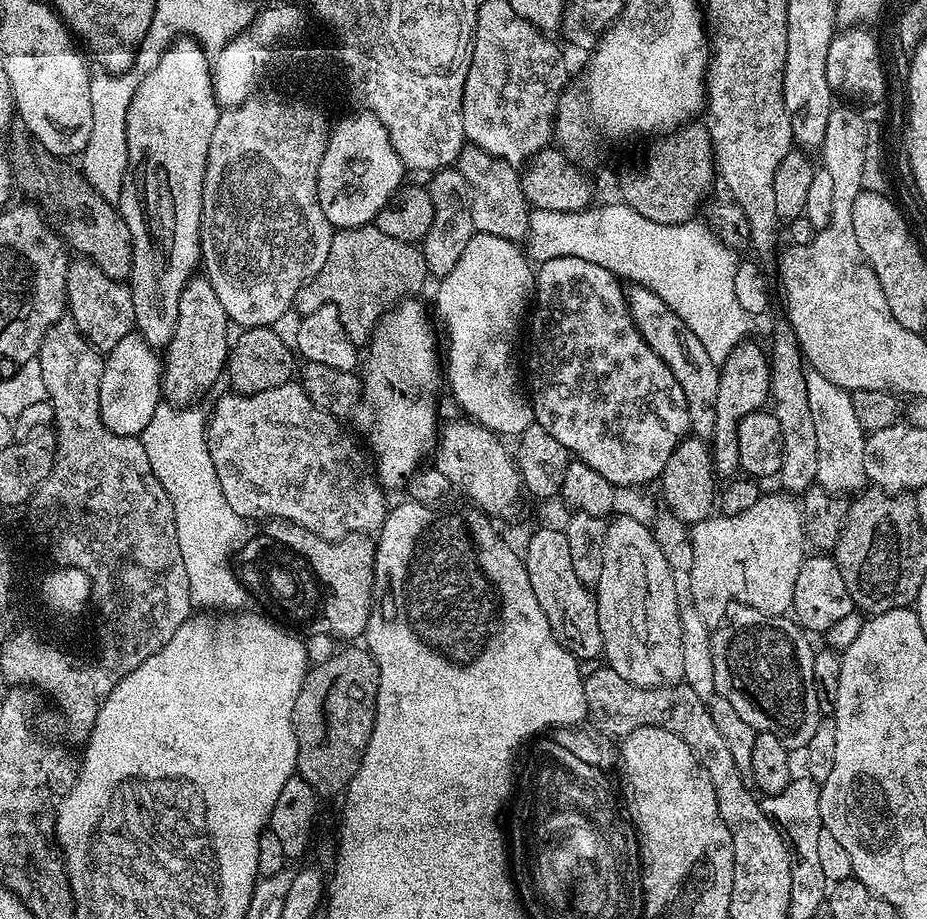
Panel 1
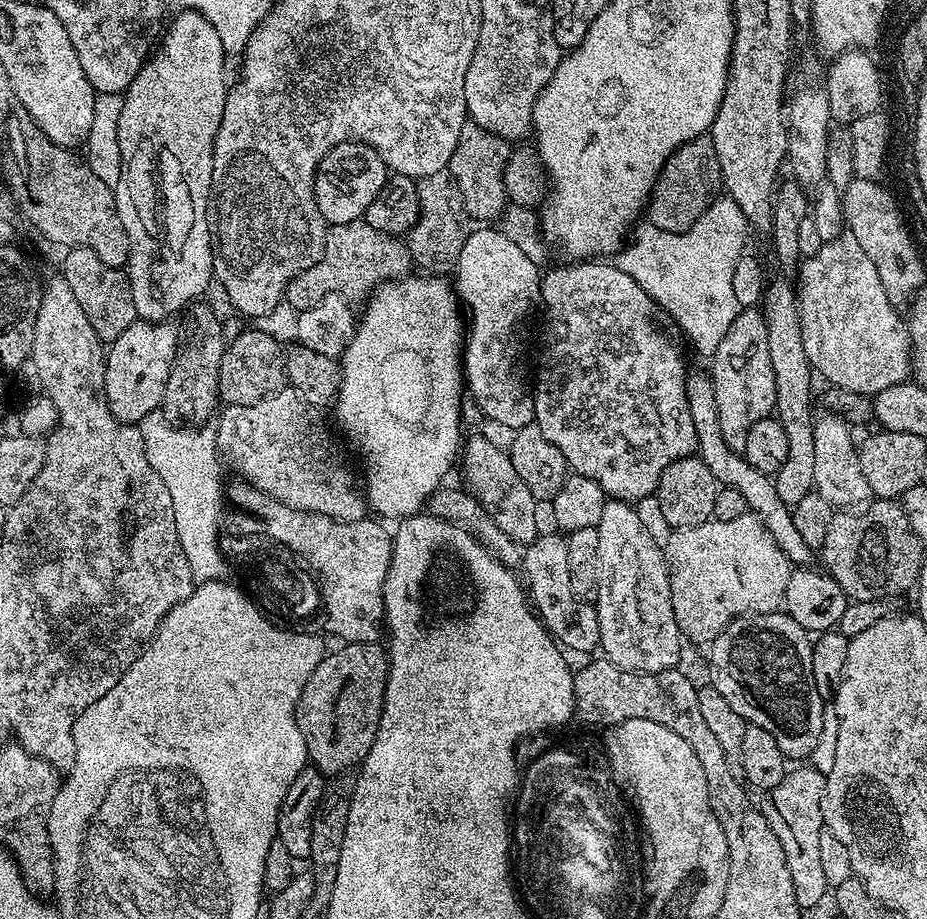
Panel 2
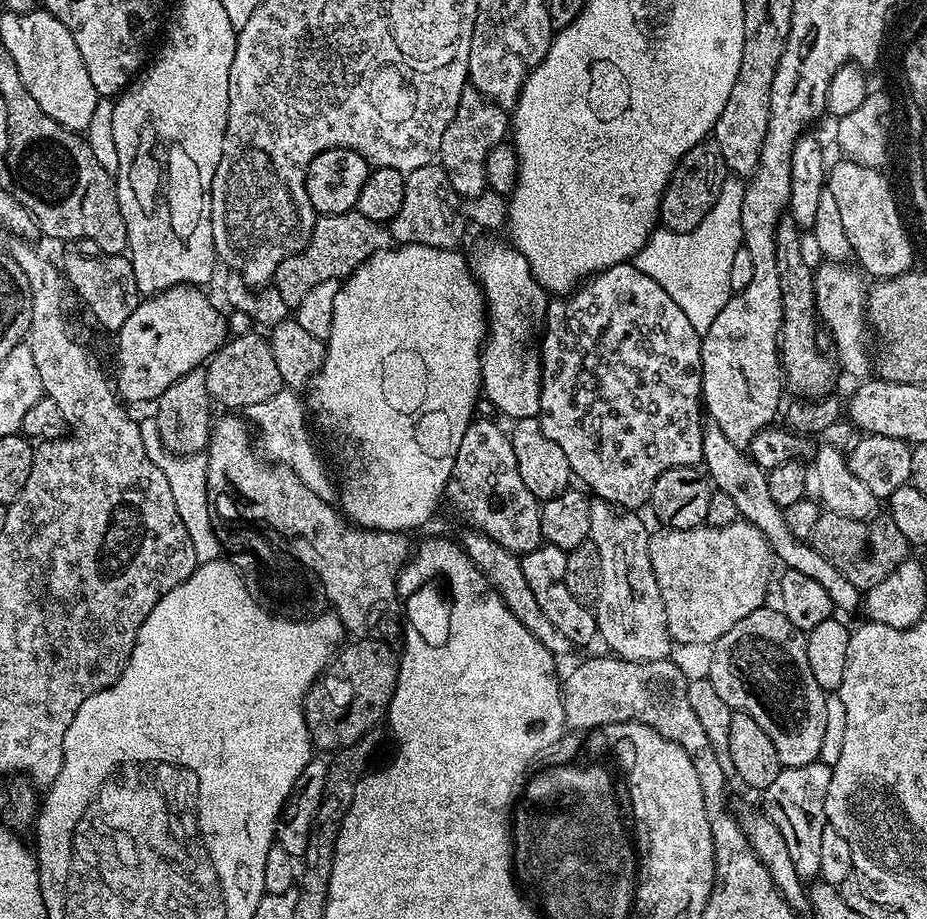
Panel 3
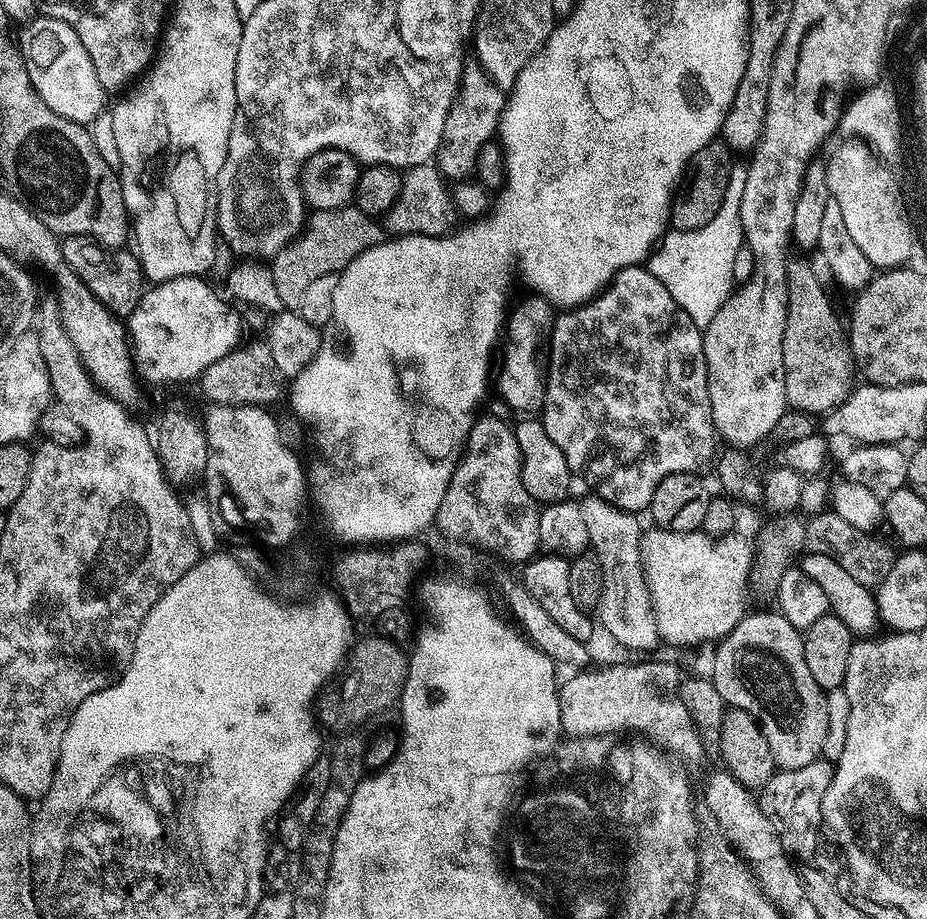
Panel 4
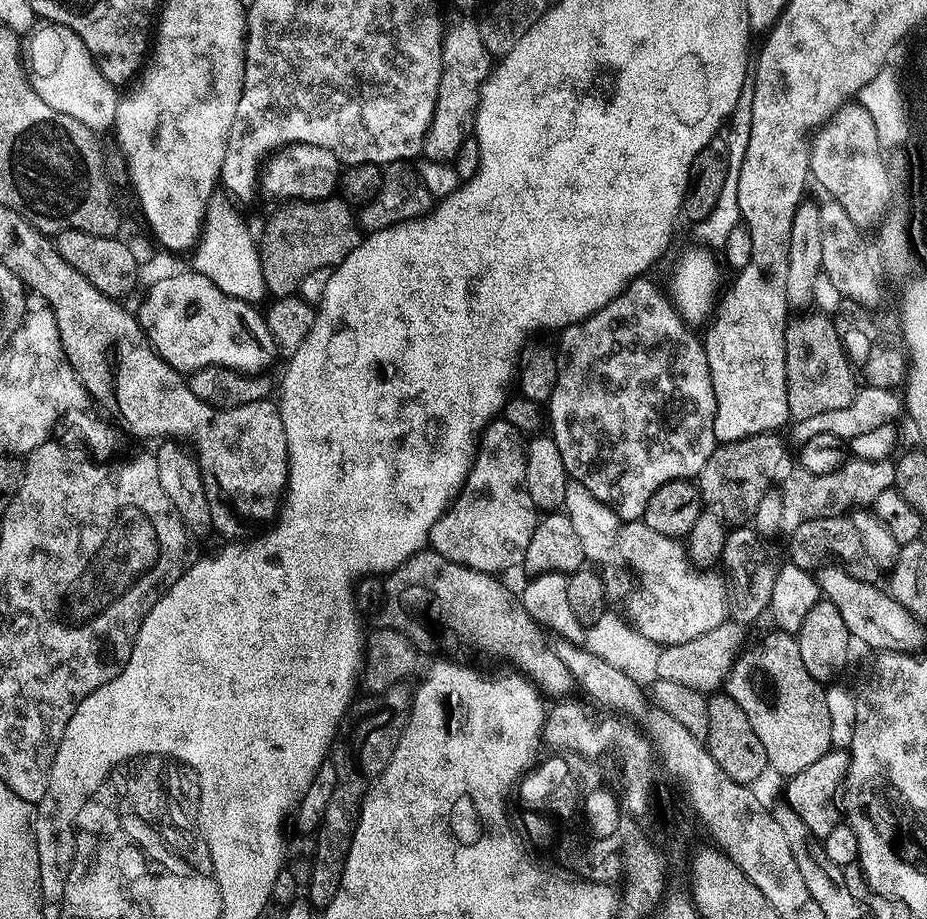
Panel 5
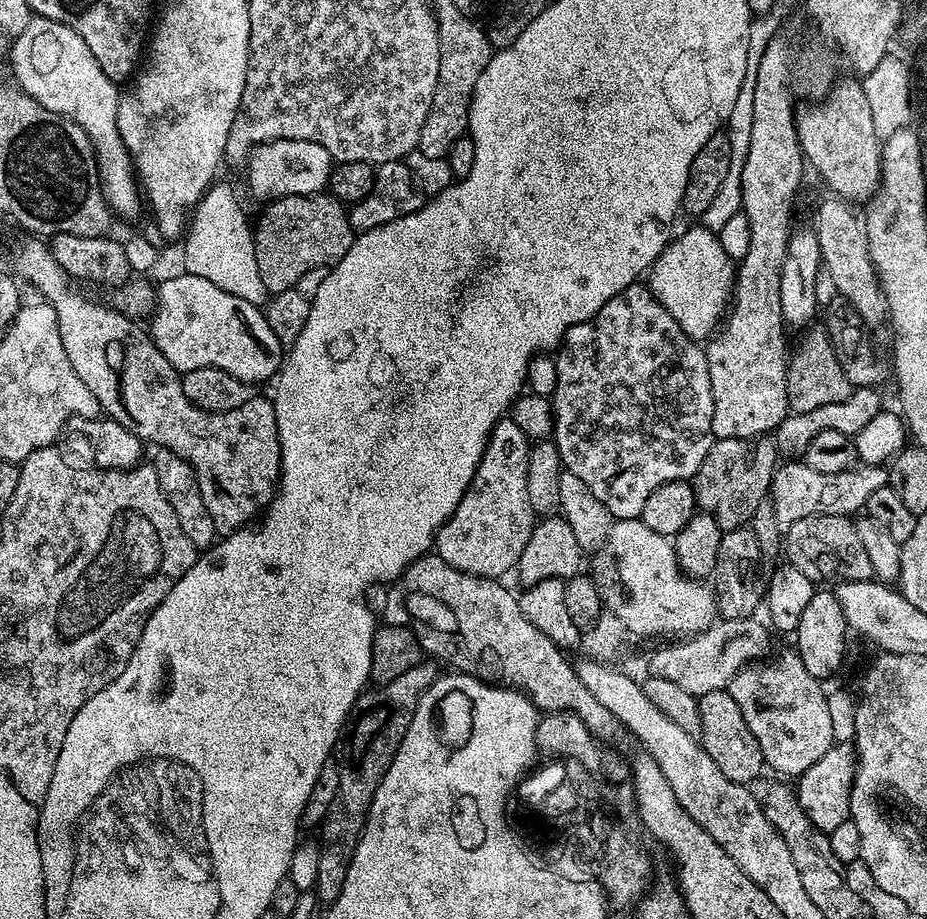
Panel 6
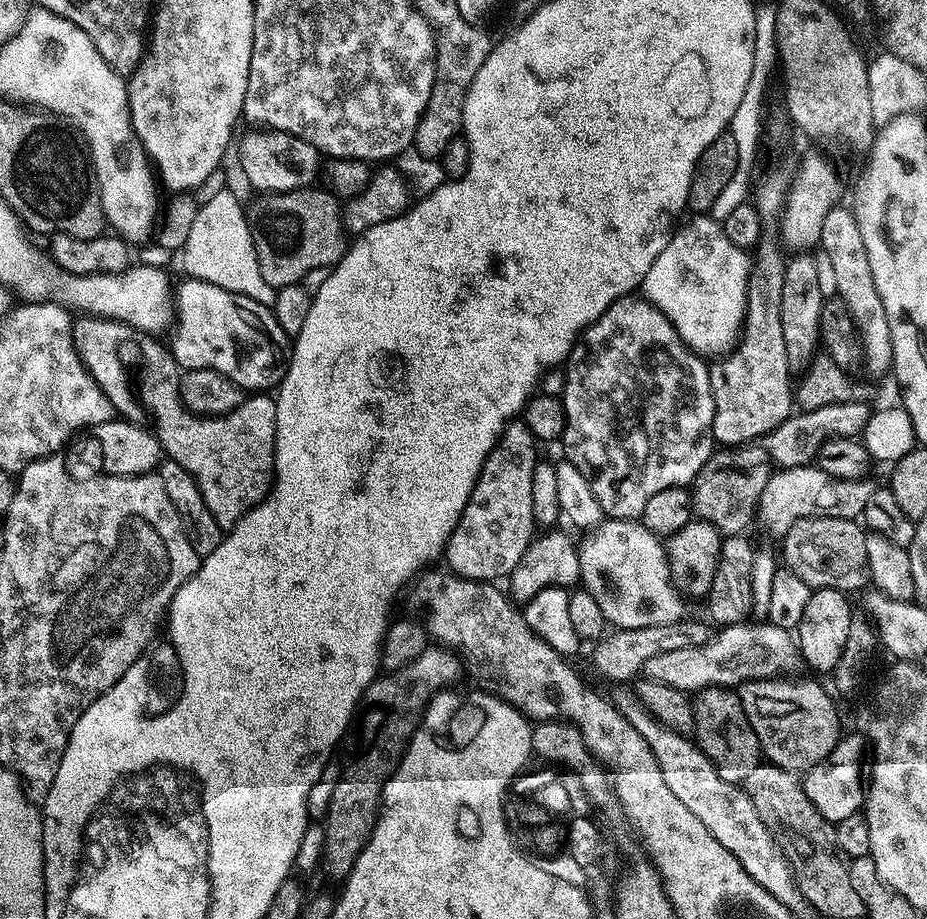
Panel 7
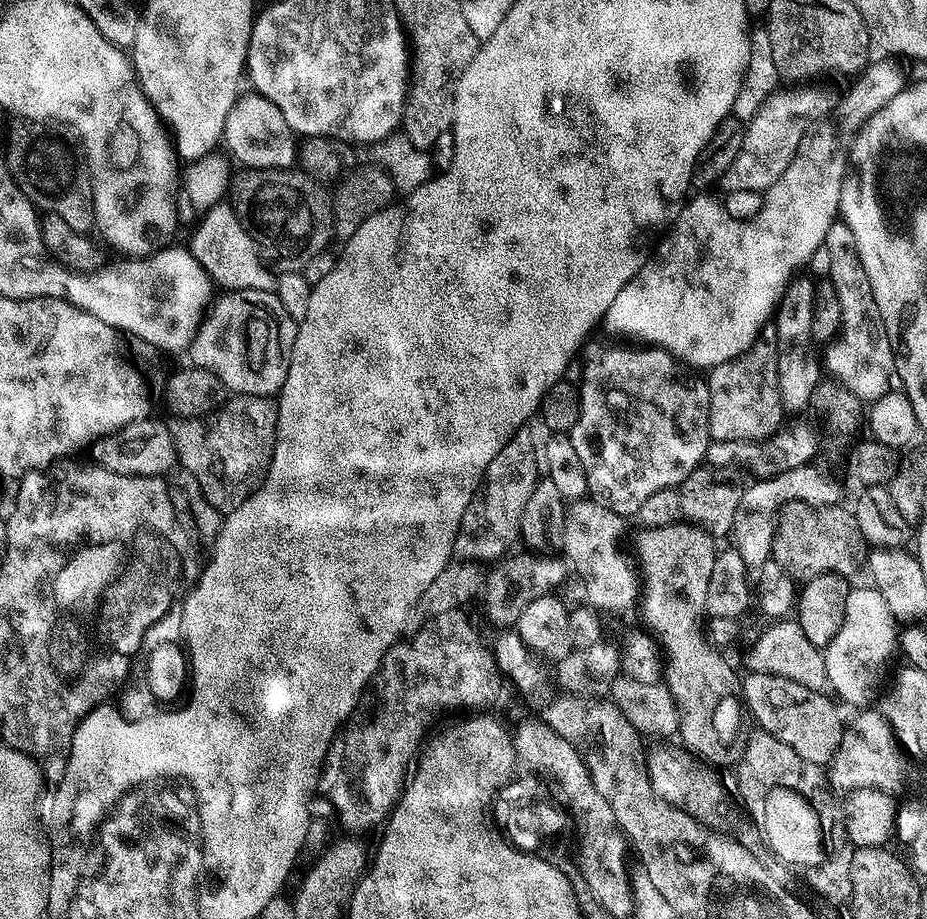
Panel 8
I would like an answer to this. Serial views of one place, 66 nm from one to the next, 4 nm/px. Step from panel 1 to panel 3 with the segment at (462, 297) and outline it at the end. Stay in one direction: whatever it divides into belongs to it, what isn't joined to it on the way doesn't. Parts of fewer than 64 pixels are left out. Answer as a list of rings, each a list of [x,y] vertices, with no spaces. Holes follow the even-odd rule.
[[[496,244],[493,248],[486,249],[482,258],[484,262],[481,264],[480,268],[477,267],[476,272],[478,275],[478,283],[486,299],[487,307],[490,309],[490,331],[484,341],[484,347],[480,354],[480,383],[482,385],[483,395],[486,397],[486,400],[488,396],[489,402],[492,403],[502,415],[509,416],[509,421],[515,422],[521,420],[522,418],[537,418],[540,415],[540,358],[539,355],[537,355],[537,345],[535,343],[531,344],[531,342],[528,341],[528,336],[522,329],[520,329],[520,324],[527,322],[528,315],[531,314],[532,308],[534,311],[540,313],[545,311],[546,293],[544,291],[544,287],[542,287],[542,285],[540,285],[540,283],[532,277],[532,271],[526,262],[526,258],[514,247],[505,246],[505,248],[503,248],[502,245]]]

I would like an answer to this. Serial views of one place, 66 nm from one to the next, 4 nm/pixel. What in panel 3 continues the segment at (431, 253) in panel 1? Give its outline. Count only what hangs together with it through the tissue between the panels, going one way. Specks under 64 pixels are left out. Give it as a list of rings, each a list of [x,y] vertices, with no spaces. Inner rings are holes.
[[[433,162],[404,177],[406,195],[402,198],[402,210],[390,221],[390,231],[396,244],[425,244],[435,248],[455,249],[464,232],[465,217],[462,215],[461,193],[453,184],[448,171]]]

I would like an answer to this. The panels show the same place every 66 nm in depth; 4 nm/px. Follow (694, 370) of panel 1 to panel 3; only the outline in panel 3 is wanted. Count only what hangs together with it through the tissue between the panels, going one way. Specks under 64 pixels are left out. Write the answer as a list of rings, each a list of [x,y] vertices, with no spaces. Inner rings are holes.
[[[711,418],[704,421],[702,452],[704,454],[703,467],[706,469],[707,479],[714,485],[715,491],[730,494],[730,498],[734,498],[741,517],[762,533],[773,555],[779,560],[779,563],[780,560],[784,563],[785,569],[798,570],[798,574],[807,574],[810,578],[814,578],[814,582],[821,584],[826,589],[826,594],[830,594],[830,602],[837,613],[852,612],[859,604],[861,607],[861,589],[856,588],[854,582],[850,582],[850,578],[846,578],[846,574],[842,574],[842,570],[838,570],[838,566],[834,566],[834,562],[822,558],[822,554],[818,554],[818,550],[814,550],[811,543],[793,535],[784,521],[784,509],[776,505],[770,498],[767,486],[768,472],[758,467],[745,449],[734,446],[734,442],[730,442],[730,438],[726,438],[726,434],[722,434],[718,422],[714,422]]]

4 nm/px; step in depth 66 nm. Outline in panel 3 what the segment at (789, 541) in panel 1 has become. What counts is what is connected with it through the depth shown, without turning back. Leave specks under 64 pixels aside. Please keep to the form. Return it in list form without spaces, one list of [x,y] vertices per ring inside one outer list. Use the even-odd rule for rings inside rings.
[[[737,522],[725,528],[701,526],[690,530],[656,530],[649,535],[650,566],[658,584],[666,626],[673,641],[680,644],[711,646],[746,614],[765,607],[764,595],[768,592],[768,579],[772,576],[774,555],[768,542],[753,524]]]

